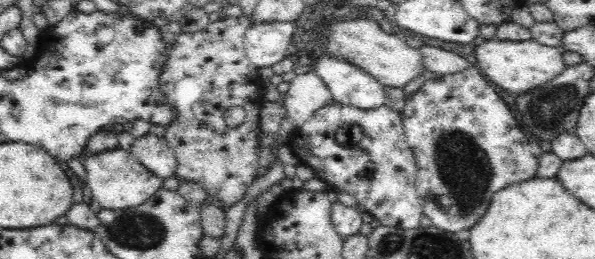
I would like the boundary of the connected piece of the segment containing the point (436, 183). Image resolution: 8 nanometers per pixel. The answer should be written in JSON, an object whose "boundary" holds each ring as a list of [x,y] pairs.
{"boundary":[[[470,65],[465,71],[454,73],[451,75],[441,76],[435,81],[425,81],[425,83],[419,88],[419,90],[408,96],[407,103],[402,111],[402,124],[404,125],[405,141],[407,146],[413,152],[413,157],[417,166],[417,179],[416,190],[422,201],[422,210],[429,219],[431,219],[434,227],[440,228],[443,231],[455,233],[463,229],[469,230],[473,227],[473,223],[477,223],[477,219],[487,211],[489,203],[491,203],[491,197],[493,193],[503,189],[505,185],[511,183],[517,183],[521,181],[527,181],[536,177],[537,165],[539,163],[539,157],[544,153],[539,147],[537,141],[525,138],[517,119],[515,119],[514,112],[511,111],[509,103],[499,99],[495,89],[489,87],[489,83],[485,81],[485,77],[479,73],[474,66]]]}

